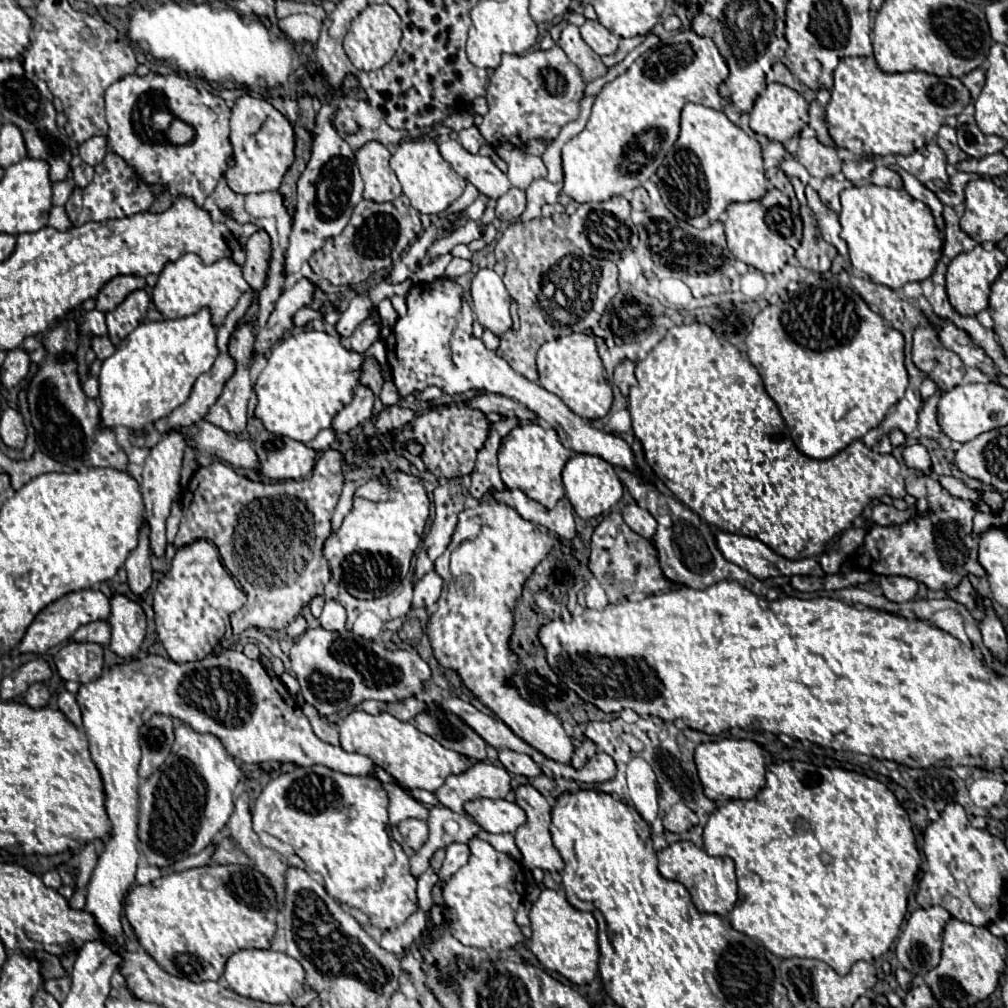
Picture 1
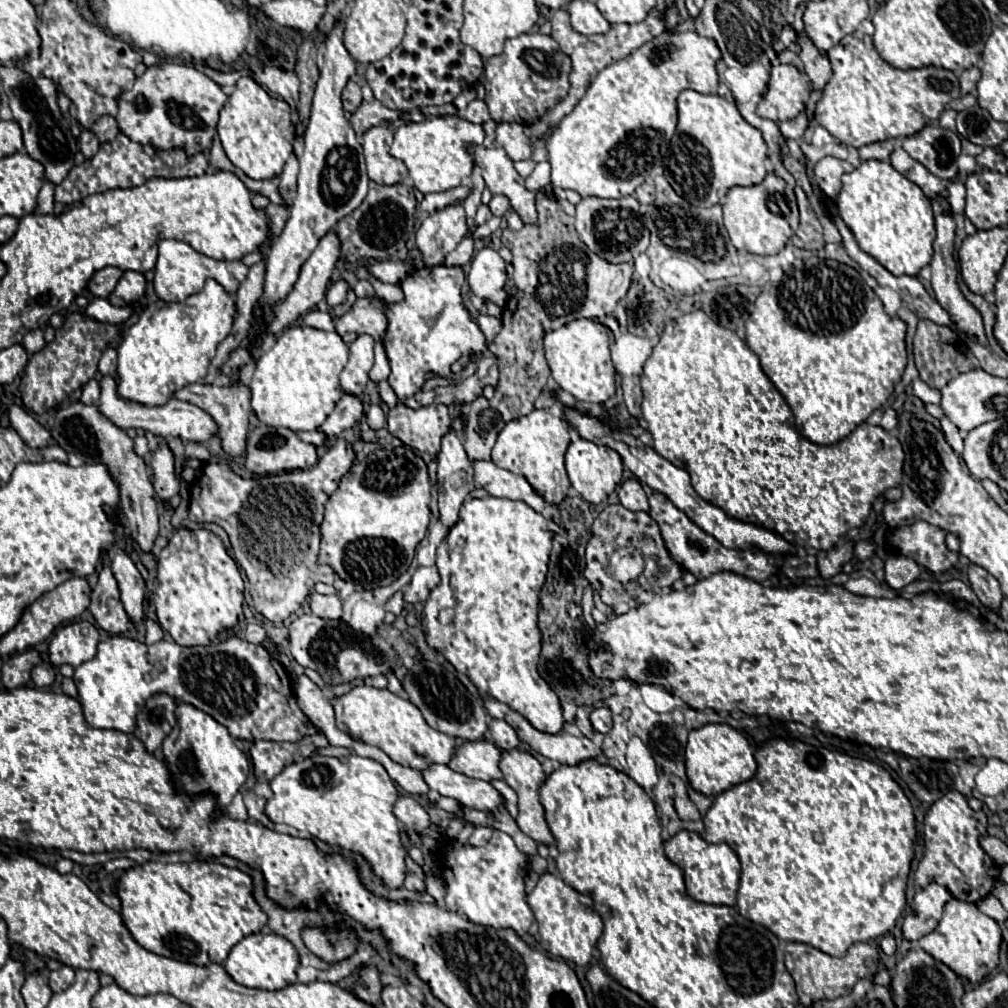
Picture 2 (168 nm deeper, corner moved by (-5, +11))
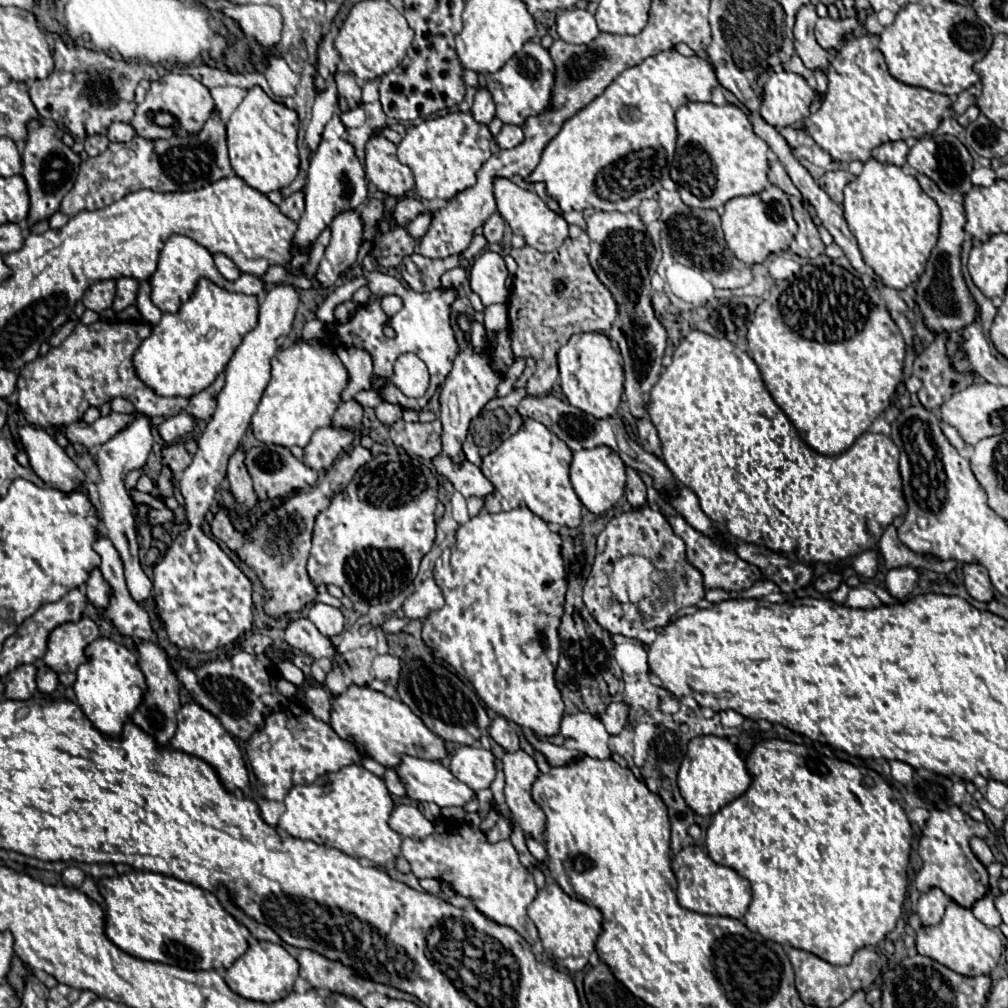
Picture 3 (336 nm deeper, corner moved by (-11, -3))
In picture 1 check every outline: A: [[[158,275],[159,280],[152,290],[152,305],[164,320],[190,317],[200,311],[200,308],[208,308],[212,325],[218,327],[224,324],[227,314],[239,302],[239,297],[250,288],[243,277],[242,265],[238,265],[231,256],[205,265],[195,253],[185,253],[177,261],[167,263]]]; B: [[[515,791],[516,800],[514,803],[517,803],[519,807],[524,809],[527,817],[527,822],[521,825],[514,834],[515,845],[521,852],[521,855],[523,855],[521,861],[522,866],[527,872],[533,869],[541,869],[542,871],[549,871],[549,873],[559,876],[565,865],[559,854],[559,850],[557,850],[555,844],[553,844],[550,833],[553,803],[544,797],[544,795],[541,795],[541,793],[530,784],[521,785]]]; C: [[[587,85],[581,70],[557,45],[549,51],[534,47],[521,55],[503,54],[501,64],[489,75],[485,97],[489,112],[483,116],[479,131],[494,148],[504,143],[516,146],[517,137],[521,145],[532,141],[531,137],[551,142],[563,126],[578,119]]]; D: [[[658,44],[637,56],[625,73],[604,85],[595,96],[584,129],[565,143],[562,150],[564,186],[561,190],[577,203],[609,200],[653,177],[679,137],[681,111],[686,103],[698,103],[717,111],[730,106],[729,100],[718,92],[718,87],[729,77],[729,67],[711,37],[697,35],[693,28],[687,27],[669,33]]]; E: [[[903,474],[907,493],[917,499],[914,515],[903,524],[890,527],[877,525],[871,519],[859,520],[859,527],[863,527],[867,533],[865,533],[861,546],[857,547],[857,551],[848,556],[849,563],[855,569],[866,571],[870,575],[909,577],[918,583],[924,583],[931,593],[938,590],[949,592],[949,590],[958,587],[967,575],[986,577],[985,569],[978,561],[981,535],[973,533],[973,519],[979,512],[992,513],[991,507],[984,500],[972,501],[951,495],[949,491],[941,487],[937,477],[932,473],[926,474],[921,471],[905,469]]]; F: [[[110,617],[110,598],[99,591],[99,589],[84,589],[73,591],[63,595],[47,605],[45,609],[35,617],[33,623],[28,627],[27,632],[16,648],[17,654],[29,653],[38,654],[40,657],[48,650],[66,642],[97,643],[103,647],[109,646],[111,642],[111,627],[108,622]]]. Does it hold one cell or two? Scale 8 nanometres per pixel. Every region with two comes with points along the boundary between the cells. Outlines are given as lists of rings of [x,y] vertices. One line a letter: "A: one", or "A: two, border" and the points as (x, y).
A: one
B: one
C: one
D: one
E: one
F: two, border (107, 622), (97, 620), (83, 624), (69, 640)

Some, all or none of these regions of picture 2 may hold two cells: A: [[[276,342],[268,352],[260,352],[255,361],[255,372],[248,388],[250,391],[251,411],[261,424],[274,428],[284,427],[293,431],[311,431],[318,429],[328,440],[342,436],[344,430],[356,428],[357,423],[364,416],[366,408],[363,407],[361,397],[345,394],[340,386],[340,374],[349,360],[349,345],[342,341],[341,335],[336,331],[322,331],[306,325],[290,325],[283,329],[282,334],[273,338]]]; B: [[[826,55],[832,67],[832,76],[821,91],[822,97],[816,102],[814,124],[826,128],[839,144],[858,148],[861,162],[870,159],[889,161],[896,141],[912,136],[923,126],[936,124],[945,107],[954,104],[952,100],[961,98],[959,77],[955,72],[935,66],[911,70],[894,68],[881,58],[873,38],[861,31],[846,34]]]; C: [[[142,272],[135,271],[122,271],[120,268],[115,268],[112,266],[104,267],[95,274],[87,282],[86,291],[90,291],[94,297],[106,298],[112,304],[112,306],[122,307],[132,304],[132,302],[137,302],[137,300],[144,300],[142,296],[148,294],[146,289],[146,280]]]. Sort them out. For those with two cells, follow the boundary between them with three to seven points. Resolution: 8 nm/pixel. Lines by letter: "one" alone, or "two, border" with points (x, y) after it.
A: two, border (343, 393), (331, 411), (318, 428)
B: two, border (896, 140), (892, 138), (882, 139), (866, 143), (858, 148)
C: two, border (123, 271), (117, 280), (117, 284), (107, 295), (107, 298)

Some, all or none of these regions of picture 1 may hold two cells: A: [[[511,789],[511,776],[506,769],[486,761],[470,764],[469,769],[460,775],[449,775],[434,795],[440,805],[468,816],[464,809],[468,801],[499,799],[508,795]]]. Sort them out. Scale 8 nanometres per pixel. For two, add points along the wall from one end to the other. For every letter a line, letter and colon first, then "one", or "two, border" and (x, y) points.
A: one

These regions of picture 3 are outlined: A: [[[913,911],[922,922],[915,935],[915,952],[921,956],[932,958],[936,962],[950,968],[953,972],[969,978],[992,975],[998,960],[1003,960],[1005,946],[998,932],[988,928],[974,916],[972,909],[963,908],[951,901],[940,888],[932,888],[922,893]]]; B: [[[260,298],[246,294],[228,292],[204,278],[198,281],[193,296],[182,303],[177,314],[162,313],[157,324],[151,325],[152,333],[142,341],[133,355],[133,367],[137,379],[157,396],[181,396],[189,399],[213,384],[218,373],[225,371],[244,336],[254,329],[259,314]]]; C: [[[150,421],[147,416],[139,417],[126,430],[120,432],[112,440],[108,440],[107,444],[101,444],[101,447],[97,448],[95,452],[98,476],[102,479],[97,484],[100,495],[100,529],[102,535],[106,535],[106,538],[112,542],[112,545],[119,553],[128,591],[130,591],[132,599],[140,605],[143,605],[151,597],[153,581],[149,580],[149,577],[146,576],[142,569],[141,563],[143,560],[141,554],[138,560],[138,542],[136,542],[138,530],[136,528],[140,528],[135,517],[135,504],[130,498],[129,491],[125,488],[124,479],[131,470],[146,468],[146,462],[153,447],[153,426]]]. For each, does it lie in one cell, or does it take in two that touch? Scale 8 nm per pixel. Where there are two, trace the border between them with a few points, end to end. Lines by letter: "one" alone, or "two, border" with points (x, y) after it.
A: two, border (950, 900), (945, 907), (942, 919), (938, 923), (934, 926), (922, 927)
B: one
C: one

